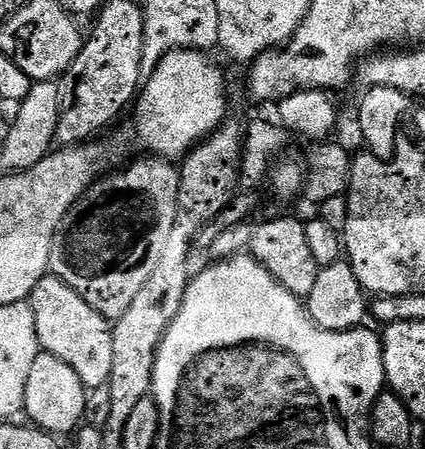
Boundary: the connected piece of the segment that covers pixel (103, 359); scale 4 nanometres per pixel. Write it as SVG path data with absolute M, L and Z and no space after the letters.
M46 276L43 280L39 280L39 284L35 284L31 295L31 305L35 312L35 332L42 351L51 356L59 356L63 364L71 364L71 369L75 371L75 376L79 376L86 391L90 392L101 385L108 385L111 376L111 351L114 349L111 344L113 328L110 319L95 312L95 308L91 308L91 304L87 304L87 300L83 300L83 296L75 292L75 288L71 288L63 280L52 276Z

